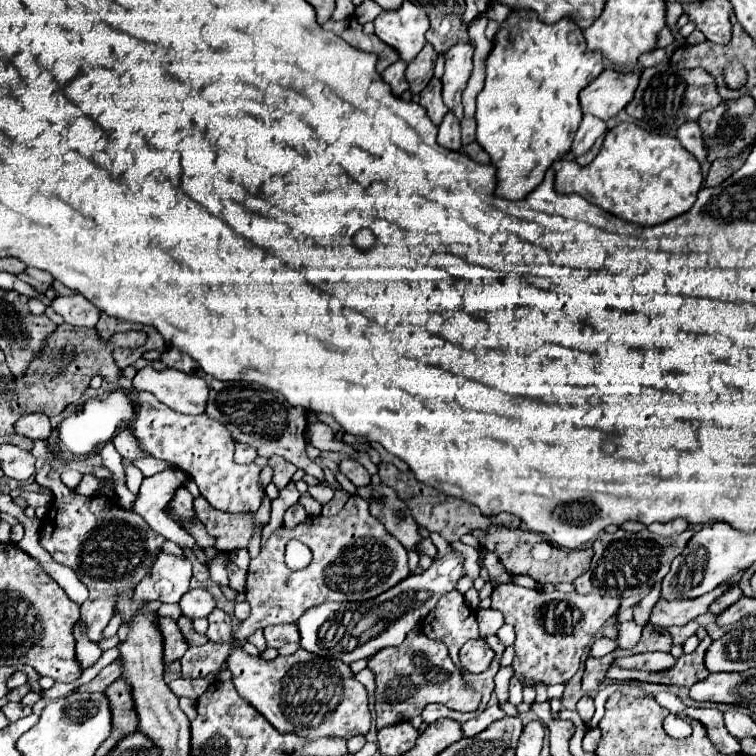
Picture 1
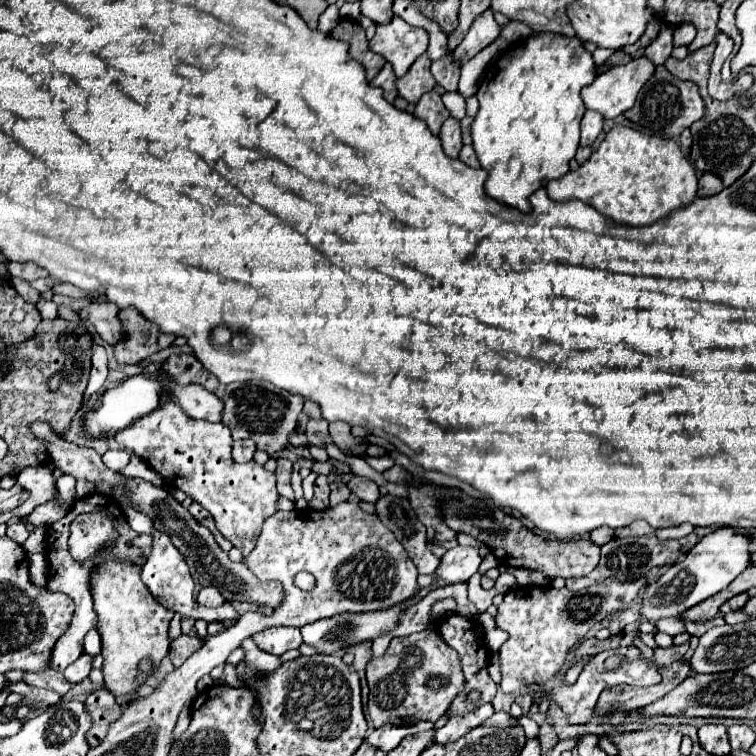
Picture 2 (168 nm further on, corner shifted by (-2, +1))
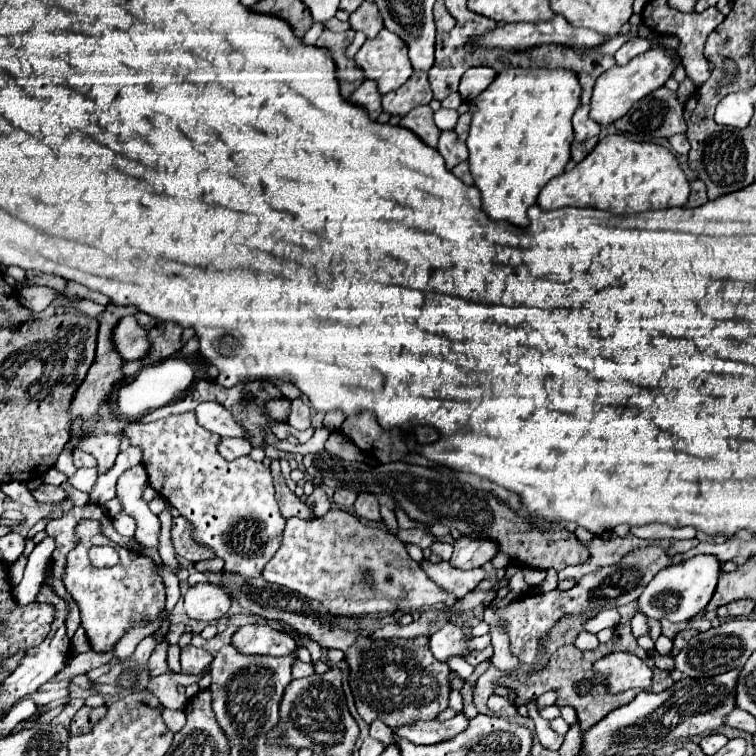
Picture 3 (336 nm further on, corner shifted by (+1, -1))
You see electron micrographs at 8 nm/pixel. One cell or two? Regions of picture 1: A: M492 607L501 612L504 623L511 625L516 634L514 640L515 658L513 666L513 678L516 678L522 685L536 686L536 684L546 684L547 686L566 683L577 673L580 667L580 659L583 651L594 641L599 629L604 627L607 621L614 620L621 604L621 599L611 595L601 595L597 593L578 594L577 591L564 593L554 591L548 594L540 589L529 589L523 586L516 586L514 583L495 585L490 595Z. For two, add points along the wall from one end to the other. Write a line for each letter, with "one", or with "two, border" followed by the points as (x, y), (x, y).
A: one

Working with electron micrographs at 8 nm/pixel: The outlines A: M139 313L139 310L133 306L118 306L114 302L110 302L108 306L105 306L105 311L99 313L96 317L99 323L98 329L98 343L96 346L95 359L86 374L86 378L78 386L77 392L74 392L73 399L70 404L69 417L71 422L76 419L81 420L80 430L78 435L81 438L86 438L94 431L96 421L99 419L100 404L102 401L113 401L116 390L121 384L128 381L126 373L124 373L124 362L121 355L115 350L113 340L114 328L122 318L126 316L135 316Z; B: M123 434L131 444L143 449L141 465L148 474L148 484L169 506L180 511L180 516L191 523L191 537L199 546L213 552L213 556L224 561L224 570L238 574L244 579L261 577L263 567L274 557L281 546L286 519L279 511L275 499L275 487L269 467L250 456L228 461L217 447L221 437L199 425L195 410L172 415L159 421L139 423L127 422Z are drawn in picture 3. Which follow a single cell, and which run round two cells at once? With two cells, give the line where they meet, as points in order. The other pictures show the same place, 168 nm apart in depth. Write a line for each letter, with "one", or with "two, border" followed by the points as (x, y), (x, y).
A: one
B: one

